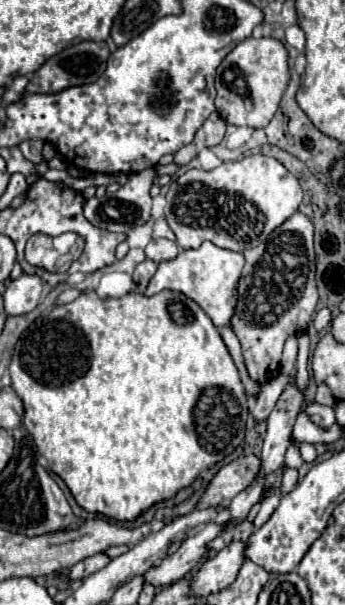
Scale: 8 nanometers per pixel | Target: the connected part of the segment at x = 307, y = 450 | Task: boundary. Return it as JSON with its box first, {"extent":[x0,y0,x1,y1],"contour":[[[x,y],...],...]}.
{"extent":[291,439,317,463],"contour":[[[291,439],[291,443],[299,447],[301,457],[303,457],[303,461],[305,461],[305,463],[311,463],[311,461],[315,461],[315,459],[317,459],[317,451],[315,451],[315,447],[313,447],[311,443],[301,443],[301,441],[295,441],[295,439]]]}

